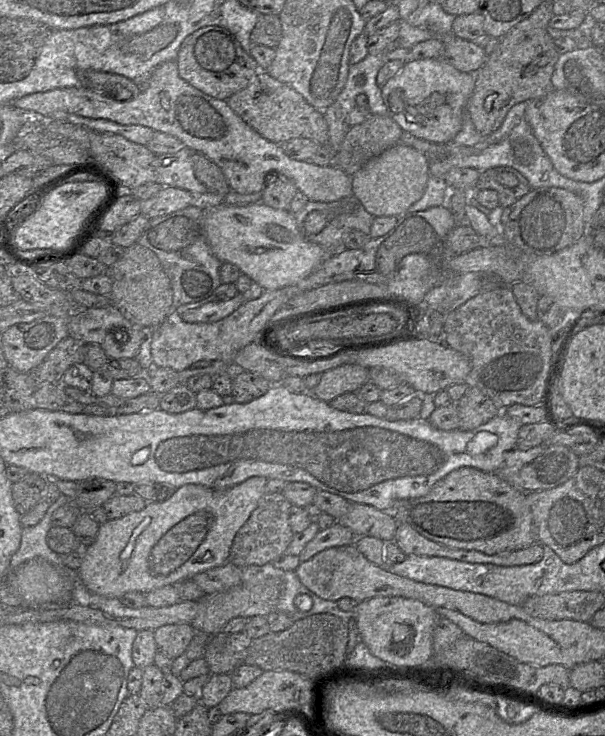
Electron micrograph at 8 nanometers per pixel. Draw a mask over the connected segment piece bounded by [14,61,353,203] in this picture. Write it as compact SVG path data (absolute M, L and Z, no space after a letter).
M176 61L157 66L139 94L128 101L117 101L87 87L72 87L38 92L14 101L20 109L36 112L44 119L62 120L71 114L91 119L104 119L121 125L141 125L156 132L170 134L195 153L213 161L223 172L230 191L238 194L260 193L270 175L287 177L310 201L334 202L352 195L352 178L341 169L317 166L287 156L278 144L262 137L227 104L206 95L183 80Z

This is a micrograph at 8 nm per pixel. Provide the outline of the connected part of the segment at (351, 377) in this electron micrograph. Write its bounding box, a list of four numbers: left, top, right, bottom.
[312,364,369,403]

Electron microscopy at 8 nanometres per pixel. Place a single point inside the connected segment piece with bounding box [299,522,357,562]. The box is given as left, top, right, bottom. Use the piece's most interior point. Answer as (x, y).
(337, 535)

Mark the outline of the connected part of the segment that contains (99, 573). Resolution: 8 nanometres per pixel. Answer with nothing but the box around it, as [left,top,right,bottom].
[78,476,267,598]

